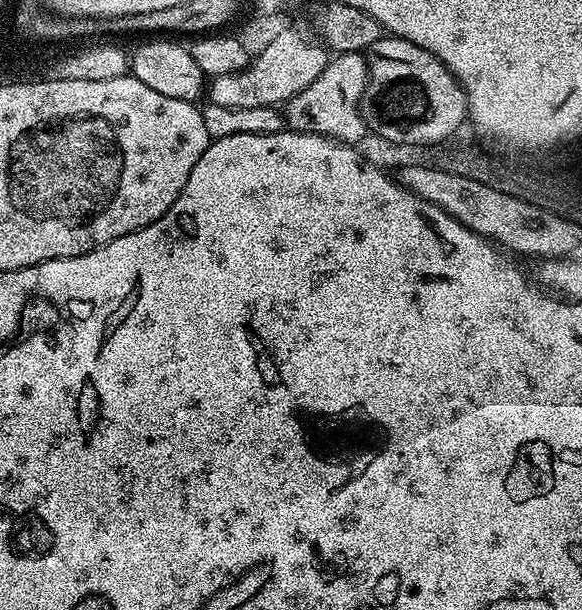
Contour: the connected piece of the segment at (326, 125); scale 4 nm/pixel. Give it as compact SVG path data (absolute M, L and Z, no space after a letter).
M335 53L327 61L324 72L285 103L285 125L292 130L303 130L305 134L324 134L337 142L358 144L368 134L360 109L366 76L366 59L361 53Z

